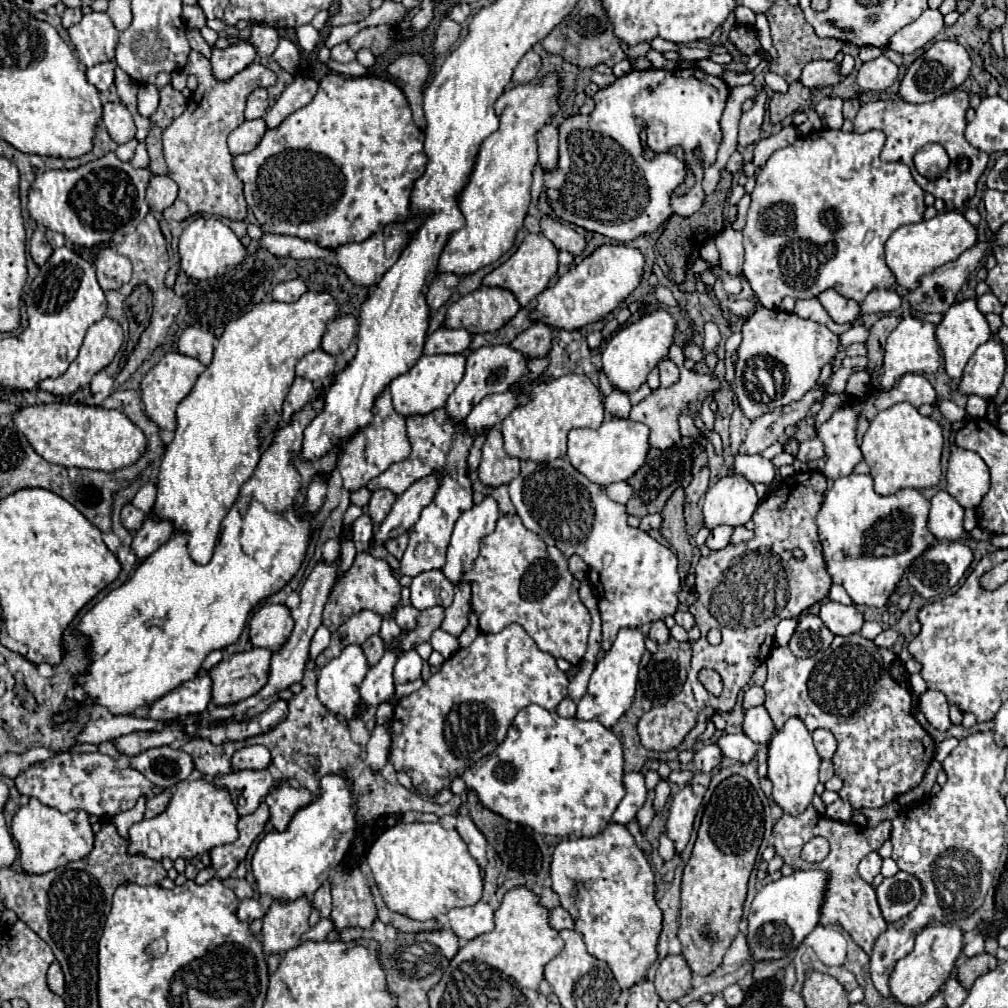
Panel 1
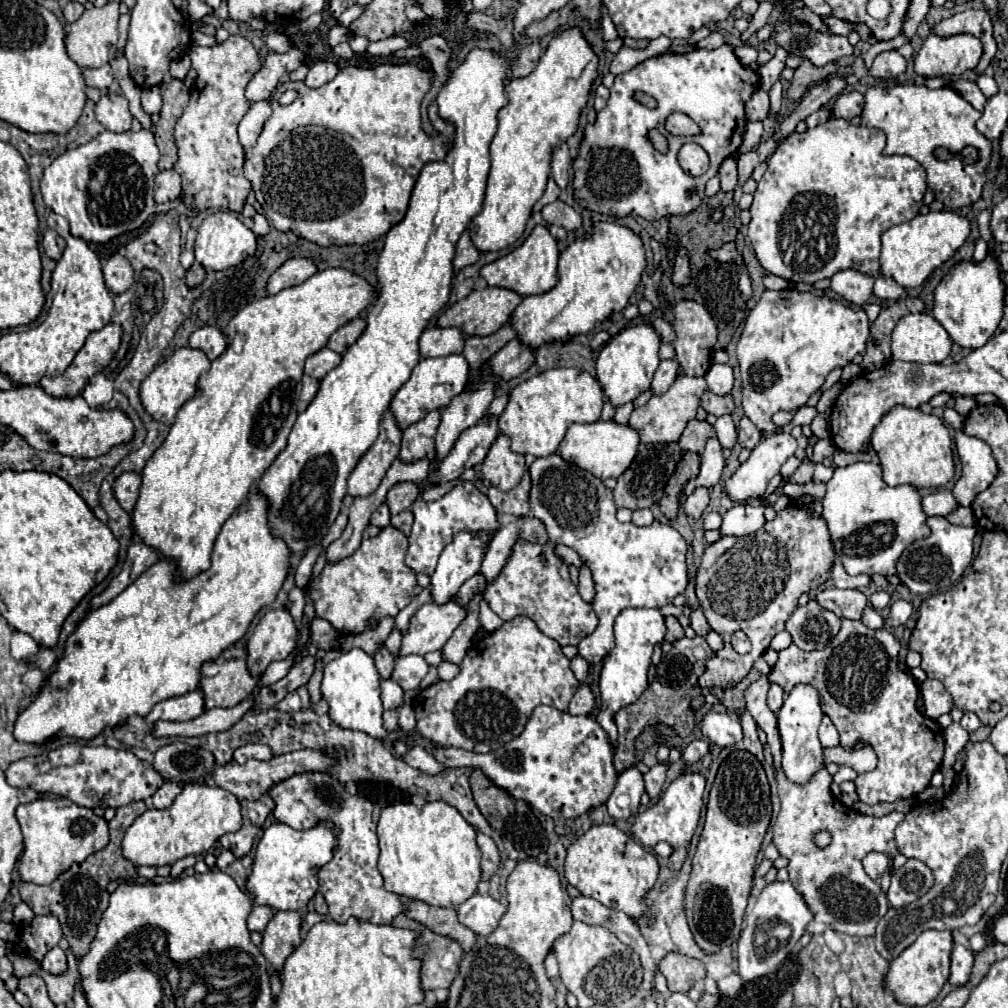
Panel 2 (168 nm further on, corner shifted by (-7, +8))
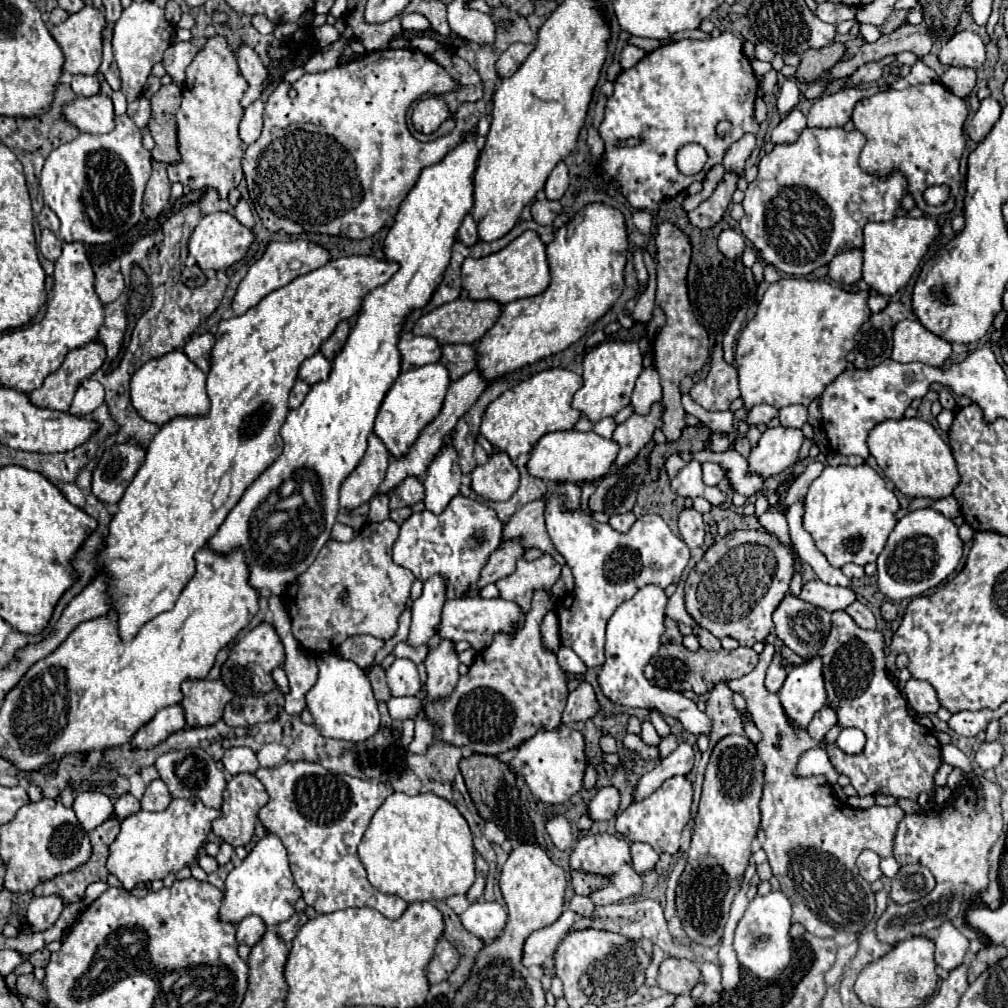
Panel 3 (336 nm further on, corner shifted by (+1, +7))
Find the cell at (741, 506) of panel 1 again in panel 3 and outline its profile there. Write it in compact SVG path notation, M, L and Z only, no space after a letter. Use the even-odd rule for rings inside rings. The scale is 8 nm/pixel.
M782 425L766 429L758 445L752 447L748 455L748 471L762 479L786 471L796 463L802 441L804 435L800 429L790 429Z

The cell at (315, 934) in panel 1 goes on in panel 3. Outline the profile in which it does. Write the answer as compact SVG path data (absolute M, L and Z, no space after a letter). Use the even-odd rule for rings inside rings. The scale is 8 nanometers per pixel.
M294 913L288 921L284 921L284 923L280 923L280 925L276 927L276 933L278 933L286 943L290 943L290 941L296 937L298 929L300 929L306 921L308 921L306 913Z

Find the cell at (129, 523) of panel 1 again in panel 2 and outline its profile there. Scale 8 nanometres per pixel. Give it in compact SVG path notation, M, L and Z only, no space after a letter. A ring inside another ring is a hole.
M122 472L116 480L114 480L114 496L118 500L118 504L130 514L136 500L138 500L138 490L142 484L142 476L138 472Z

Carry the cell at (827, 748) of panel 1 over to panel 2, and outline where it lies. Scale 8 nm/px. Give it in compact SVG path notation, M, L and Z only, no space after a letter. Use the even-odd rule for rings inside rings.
M828 716L822 718L822 724L820 724L820 730L818 730L818 736L820 736L820 742L822 746L838 746L838 732L836 732L836 726L832 724L832 720Z

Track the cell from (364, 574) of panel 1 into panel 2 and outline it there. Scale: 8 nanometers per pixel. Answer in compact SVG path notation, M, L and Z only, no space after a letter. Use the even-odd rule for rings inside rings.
M386 526L378 536L362 540L360 548L338 562L326 562L320 578L308 584L308 594L314 600L316 616L328 620L334 630L344 634L360 634L368 630L370 622L380 622L384 616L396 616L412 598L416 572L404 564L408 538L402 530Z

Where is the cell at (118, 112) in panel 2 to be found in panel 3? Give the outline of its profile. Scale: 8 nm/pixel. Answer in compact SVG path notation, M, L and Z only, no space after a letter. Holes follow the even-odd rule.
M104 93L92 97L78 97L66 105L64 117L82 133L110 133L114 129L112 99Z

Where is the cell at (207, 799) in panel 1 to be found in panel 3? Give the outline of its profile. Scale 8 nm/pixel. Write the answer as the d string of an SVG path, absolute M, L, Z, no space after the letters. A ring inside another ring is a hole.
M192 797L172 799L168 809L160 813L138 811L122 821L122 829L110 845L106 867L120 879L126 891L136 887L140 881L148 883L154 879L164 879L168 873L180 871L198 857L198 851L210 833L210 825L218 817L220 809L206 807L202 801L192 801Z

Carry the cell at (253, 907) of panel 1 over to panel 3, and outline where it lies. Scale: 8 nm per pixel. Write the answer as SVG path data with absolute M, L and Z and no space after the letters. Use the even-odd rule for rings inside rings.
M252 915L252 917L246 917L244 921L240 921L236 939L238 939L238 943L246 943L248 947L252 947L262 939L264 931L266 931L264 921L260 921L260 917Z

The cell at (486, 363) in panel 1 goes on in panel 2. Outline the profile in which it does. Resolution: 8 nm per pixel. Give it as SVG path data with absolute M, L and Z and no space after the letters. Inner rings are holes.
M494 376L484 380L480 378L480 388L476 388L476 392L462 392L442 410L442 422L436 434L436 462L446 458L458 436L486 414L490 402L494 400L496 386L498 382Z

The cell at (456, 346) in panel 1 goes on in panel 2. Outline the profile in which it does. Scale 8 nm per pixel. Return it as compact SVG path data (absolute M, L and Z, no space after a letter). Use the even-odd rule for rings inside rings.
M430 328L420 336L420 358L436 358L460 354L464 348L464 334L458 328Z

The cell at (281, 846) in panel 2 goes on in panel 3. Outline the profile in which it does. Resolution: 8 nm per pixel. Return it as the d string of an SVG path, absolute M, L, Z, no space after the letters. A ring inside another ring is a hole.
M266 833L246 855L246 859L234 871L230 871L226 879L224 901L220 907L220 919L240 923L248 915L258 915L268 927L280 925L294 915L294 903L298 899L300 889L292 879L284 845L276 833Z

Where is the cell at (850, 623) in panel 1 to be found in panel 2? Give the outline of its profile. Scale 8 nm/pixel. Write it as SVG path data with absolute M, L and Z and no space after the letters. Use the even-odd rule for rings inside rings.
M828 588L816 594L816 602L826 610L832 610L840 618L860 620L862 612L868 604L868 598L860 590L840 590Z

